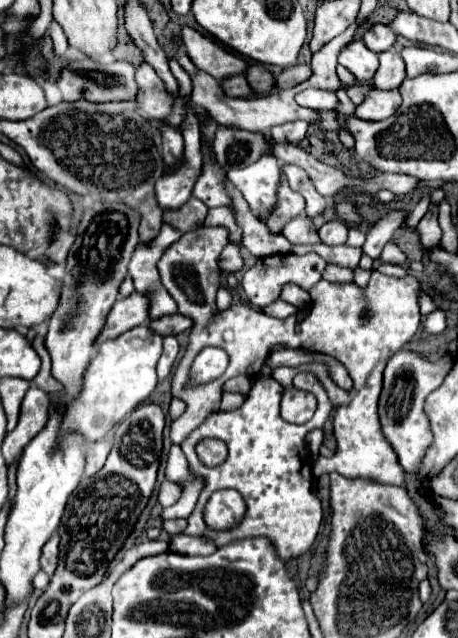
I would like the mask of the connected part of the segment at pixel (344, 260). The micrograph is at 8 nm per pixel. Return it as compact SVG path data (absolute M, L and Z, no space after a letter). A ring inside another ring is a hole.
M318 243L318 245L292 245L292 253L302 255L302 253L308 252L318 253L326 263L334 263L334 265L348 267L348 269L356 269L358 263L360 263L360 255L362 255L362 249L348 247L348 245L338 245L338 247L328 247L324 243Z

